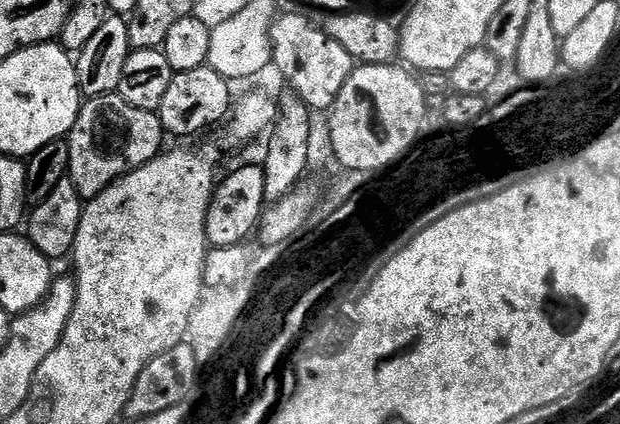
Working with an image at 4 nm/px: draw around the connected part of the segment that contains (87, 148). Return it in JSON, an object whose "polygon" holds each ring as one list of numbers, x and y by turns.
{"polygon":[[118,93,99,96,98,98,90,98,82,105,79,116,75,120,75,128,71,131,67,139,69,144,69,172,67,177,73,181,75,188,79,192,79,196,83,200,98,198,112,182,117,182,125,174,129,174,132,170,139,169,143,164,147,164,150,160,156,158,158,154,162,153,163,145,161,146,161,141,166,141,166,138,167,135,161,128,161,121,159,121,154,111,144,110,143,108,131,108,131,104,127,104,127,100,123,100]]}

